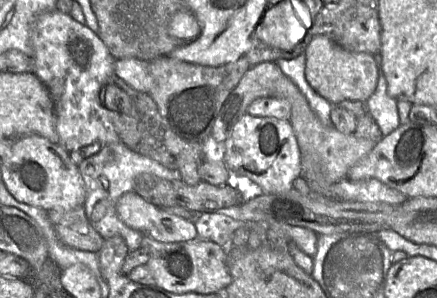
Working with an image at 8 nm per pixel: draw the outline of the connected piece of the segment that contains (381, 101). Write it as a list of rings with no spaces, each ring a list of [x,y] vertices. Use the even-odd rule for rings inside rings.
[[[373,54],[378,67],[378,83],[375,92],[366,100],[367,112],[386,136],[400,125],[397,102],[387,94],[387,82],[382,70],[380,54]]]

